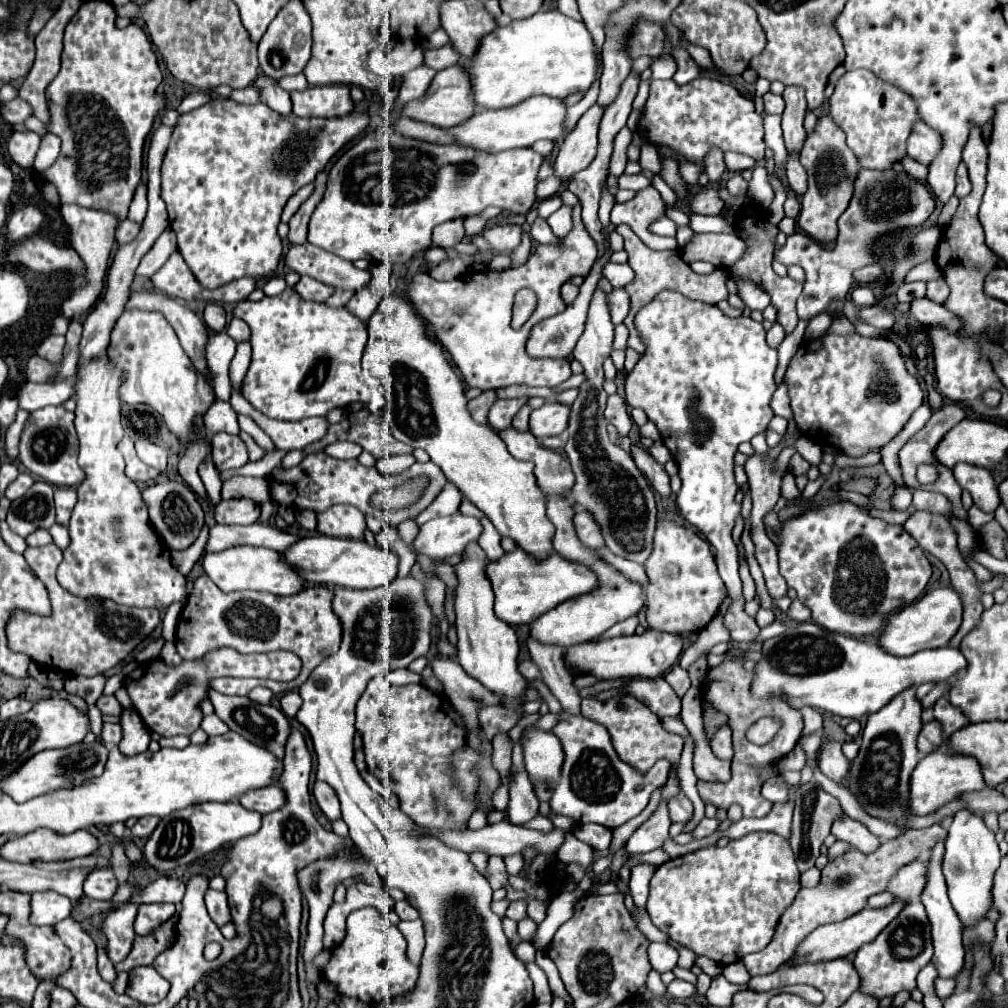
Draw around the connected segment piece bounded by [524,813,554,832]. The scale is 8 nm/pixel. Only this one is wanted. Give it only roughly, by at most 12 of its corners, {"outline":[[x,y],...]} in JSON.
{"outline":[[538,813],[530,823],[524,827],[542,832],[554,829],[547,817]]}

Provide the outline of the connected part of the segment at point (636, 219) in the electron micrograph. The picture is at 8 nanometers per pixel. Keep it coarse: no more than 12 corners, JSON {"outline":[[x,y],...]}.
{"outline":[[654,187],[626,203],[616,203],[612,223],[628,223],[656,251],[678,249],[674,237],[648,231],[666,205]]}

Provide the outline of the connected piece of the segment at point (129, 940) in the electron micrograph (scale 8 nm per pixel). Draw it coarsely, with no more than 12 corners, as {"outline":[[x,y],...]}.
{"outline":[[120,905],[98,925],[112,963],[128,957],[138,907]]}

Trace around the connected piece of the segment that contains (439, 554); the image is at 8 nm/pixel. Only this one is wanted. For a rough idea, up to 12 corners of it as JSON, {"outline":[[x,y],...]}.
{"outline":[[458,511],[424,523],[414,549],[430,559],[462,553],[480,521]]}

